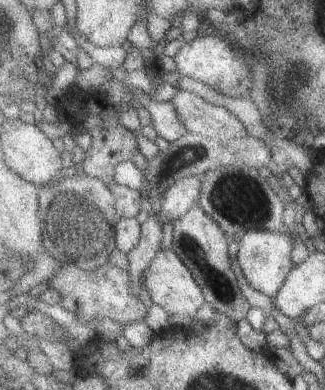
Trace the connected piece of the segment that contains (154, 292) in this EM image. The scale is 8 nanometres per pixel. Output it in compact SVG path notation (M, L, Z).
M172 247L160 249L144 274L142 283L147 288L153 304L162 306L170 314L177 313L183 317L193 318L197 314L197 310L206 302L202 288L195 280L194 273L190 268L187 268L187 265Z

